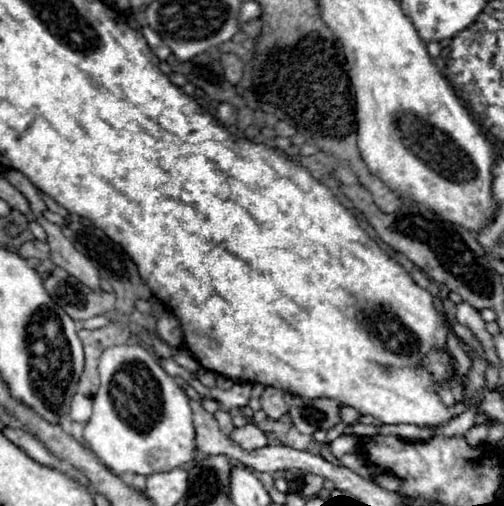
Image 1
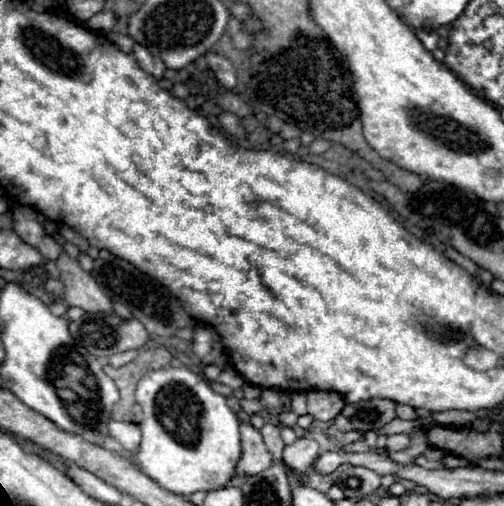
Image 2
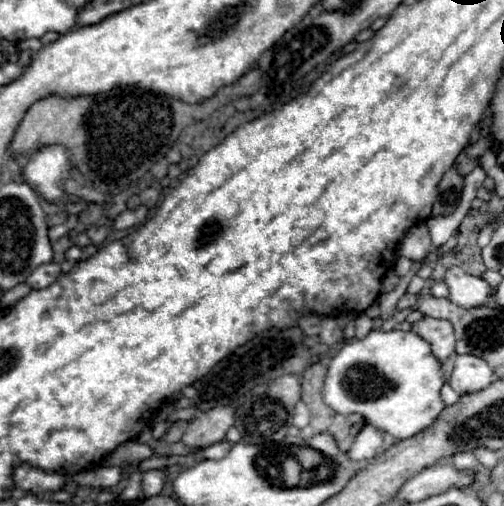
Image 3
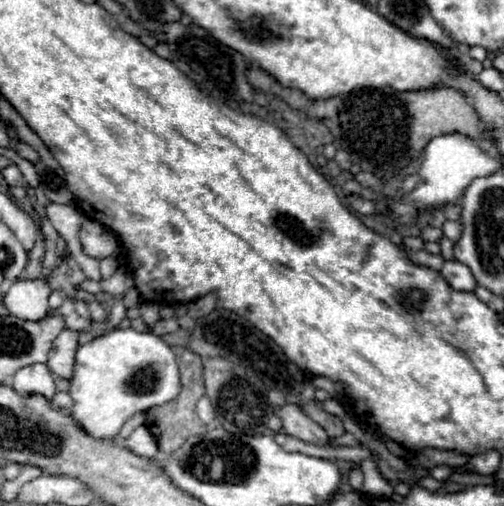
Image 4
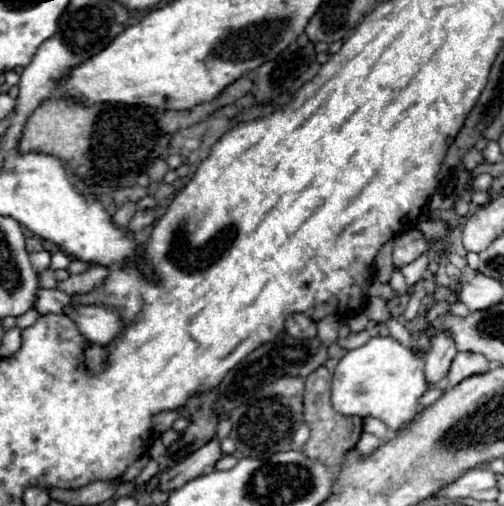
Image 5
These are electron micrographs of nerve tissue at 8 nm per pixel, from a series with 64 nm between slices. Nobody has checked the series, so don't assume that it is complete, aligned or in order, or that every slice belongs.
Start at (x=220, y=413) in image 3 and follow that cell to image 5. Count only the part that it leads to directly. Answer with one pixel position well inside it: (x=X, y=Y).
(x=196, y=466)

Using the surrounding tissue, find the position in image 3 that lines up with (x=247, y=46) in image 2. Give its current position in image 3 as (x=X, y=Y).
(x=64, y=179)

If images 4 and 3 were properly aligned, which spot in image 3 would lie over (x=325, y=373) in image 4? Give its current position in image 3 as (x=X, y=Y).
(x=173, y=384)

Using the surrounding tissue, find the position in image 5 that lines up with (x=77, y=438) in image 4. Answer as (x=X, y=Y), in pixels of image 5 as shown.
(x=429, y=435)

